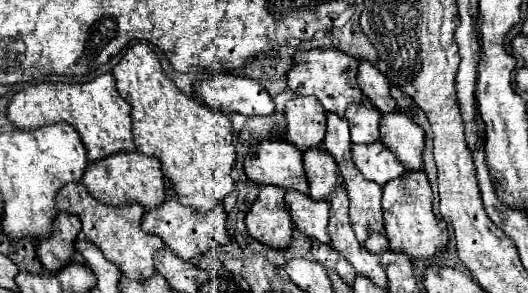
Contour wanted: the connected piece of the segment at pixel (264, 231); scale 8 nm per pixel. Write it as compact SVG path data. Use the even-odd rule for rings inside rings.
M260 187L256 203L246 215L248 233L266 247L288 249L292 245L292 219L284 205L284 189Z

